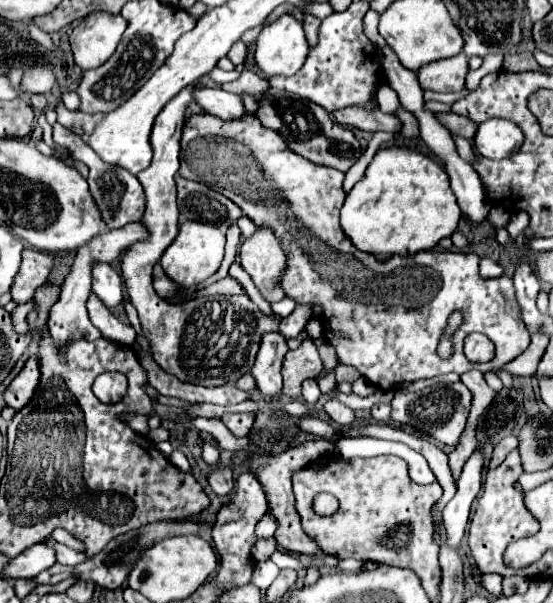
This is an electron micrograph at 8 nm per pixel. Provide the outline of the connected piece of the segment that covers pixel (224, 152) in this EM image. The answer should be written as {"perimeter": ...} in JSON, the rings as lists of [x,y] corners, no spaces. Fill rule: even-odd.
{"perimeter":[[[209,113],[191,115],[183,127],[179,159],[181,177],[209,185],[231,199],[255,225],[267,225],[275,231],[287,255],[287,271],[283,275],[285,295],[297,303],[317,303],[325,309],[325,337],[335,347],[339,363],[355,367],[375,387],[393,391],[393,387],[405,381],[429,379],[451,371],[459,375],[471,369],[487,373],[493,367],[509,363],[529,347],[529,331],[523,325],[511,277],[501,275],[497,279],[483,279],[479,275],[481,257],[477,253],[421,251],[411,257],[391,257],[381,263],[373,255],[357,251],[339,227],[339,209],[345,197],[341,185],[345,175],[329,167],[307,163],[307,159],[291,153],[287,143],[283,143],[283,137],[263,127],[253,113],[231,121]],[[453,311],[463,313],[463,323],[451,335],[451,357],[441,359],[437,347]],[[473,331],[479,331],[493,341],[495,357],[489,363],[469,363],[463,355],[463,339]]]}

